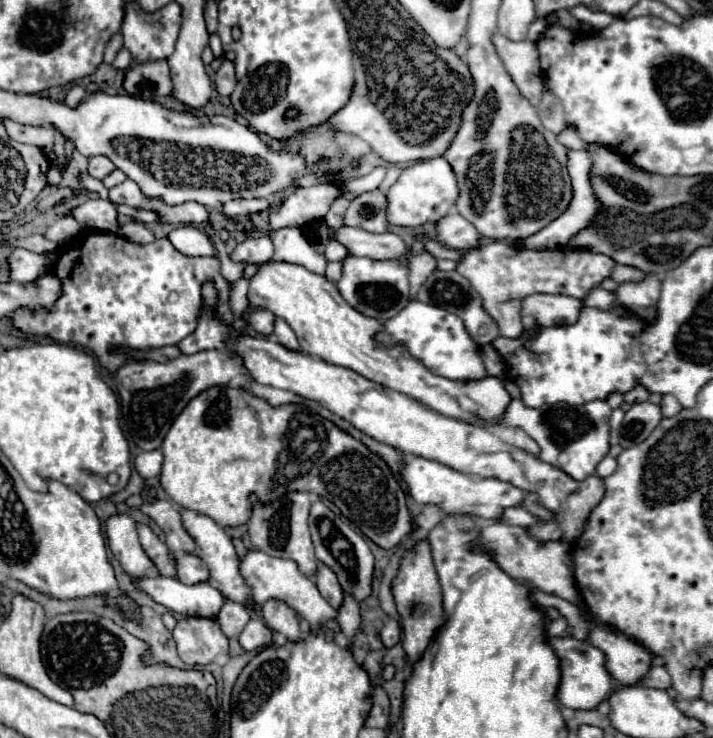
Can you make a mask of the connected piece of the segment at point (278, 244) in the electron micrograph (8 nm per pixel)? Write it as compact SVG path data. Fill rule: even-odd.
M281 228L271 232L271 238L275 238L275 252L269 262L301 264L311 272L325 274L327 258L309 244L305 232L297 228Z

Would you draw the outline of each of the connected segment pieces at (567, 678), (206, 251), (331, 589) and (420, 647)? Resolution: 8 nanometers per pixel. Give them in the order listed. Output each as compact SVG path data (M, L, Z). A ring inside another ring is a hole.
M567 636L567 638L549 638L549 644L553 646L553 650L561 660L561 684L557 690L557 702L561 706L573 710L595 710L615 692L617 684L607 672L605 654L591 642L581 642L573 636Z
M183 224L179 228L173 228L167 234L167 238L173 244L173 248L177 252L181 252L183 256L189 256L189 258L215 256L215 248L213 248L209 236L193 224Z
M317 564L317 574L315 574L315 584L321 592L321 596L333 604L333 608L337 608L337 604L341 604L341 596L343 596L343 590L341 590L341 584L337 580L337 574L327 568L325 564Z
M421 540L413 544L409 550L405 550L397 576L391 584L391 592L397 604L397 612L401 616L403 626L403 648L409 662L415 662L417 656L429 646L429 640L433 640L433 632L441 626L443 620L443 604L441 604L441 586L437 580L431 546L427 540Z

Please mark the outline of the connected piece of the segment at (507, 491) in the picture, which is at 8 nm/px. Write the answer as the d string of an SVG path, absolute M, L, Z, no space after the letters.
M413 456L407 466L403 468L403 478L409 486L409 494L413 496L415 502L419 504L439 504L443 512L461 512L461 514L471 514L479 516L485 520L501 520L503 512L507 508L521 508L525 492L521 488L515 488L507 482L501 480L485 480L477 476L469 476L463 472L457 472L445 464L439 464L435 460L425 460L419 456Z

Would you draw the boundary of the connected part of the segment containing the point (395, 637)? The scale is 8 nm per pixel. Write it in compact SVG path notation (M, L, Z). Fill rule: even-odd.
M389 620L383 630L381 630L381 640L385 644L385 648L391 648L395 646L399 640L401 640L401 626L397 620Z

